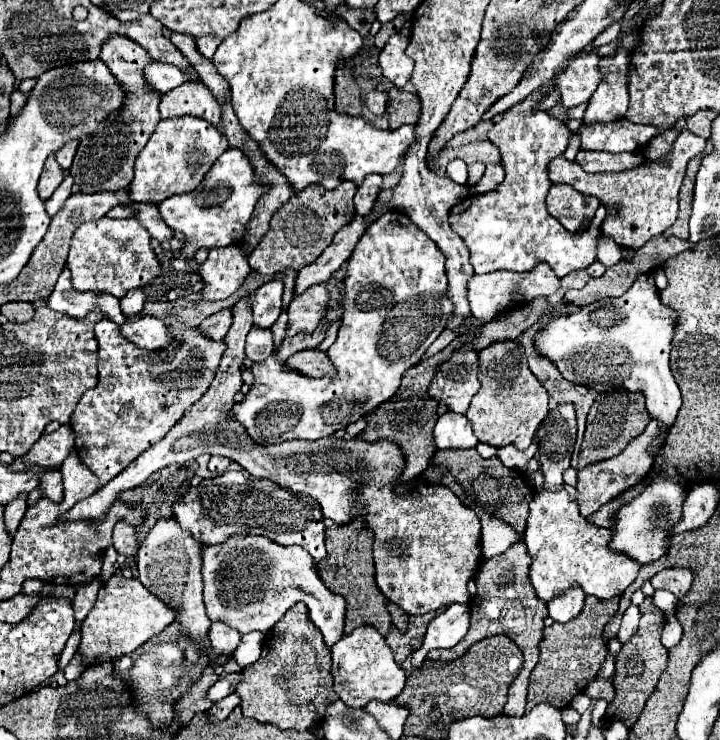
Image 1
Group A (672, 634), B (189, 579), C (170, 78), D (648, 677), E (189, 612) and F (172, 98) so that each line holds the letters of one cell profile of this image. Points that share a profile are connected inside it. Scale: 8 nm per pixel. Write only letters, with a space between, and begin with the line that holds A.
A
B E
C
D
F

